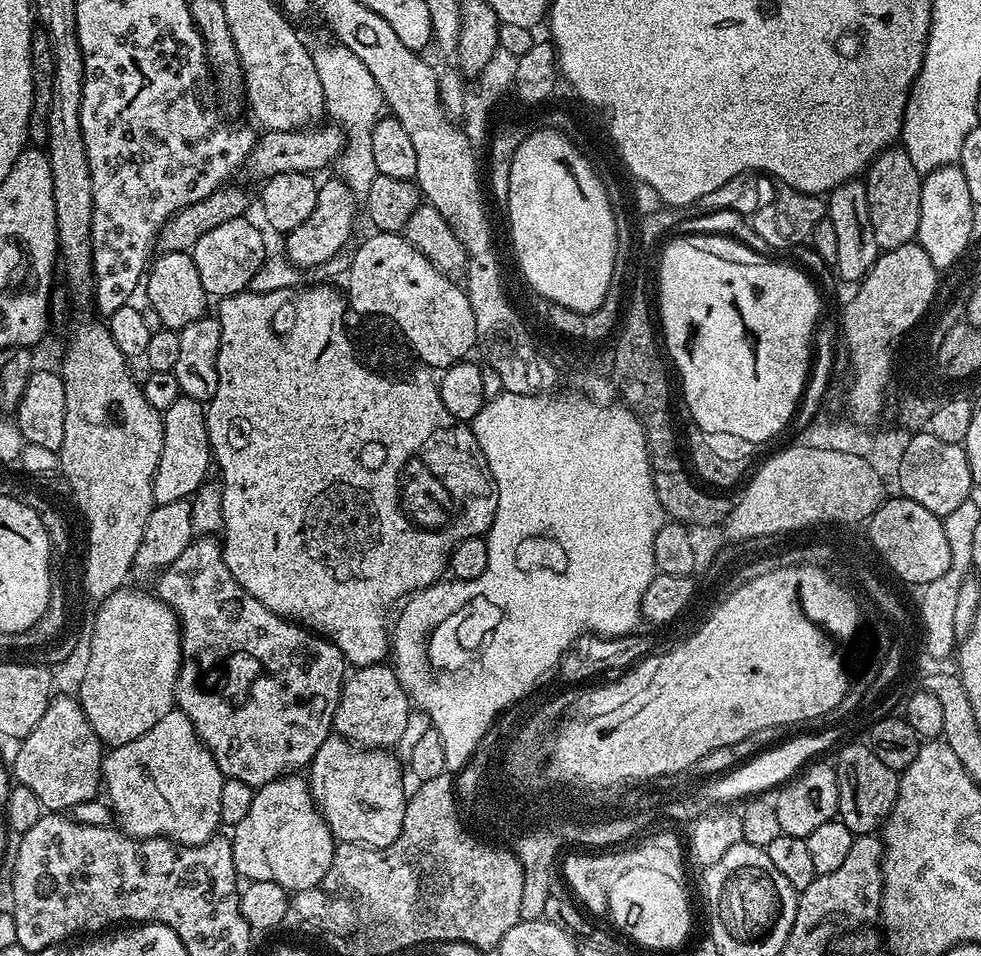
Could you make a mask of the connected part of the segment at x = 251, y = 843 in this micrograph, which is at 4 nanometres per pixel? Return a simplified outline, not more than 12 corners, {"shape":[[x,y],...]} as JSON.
{"shape":[[307,779],[255,789],[237,877],[319,888],[338,843]]}

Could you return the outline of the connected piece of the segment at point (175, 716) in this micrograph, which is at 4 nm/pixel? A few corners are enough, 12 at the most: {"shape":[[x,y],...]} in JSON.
{"shape":[[173,710],[102,760],[127,836],[201,844],[226,777]]}

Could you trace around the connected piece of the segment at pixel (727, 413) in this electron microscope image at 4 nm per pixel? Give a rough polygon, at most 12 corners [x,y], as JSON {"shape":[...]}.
{"shape":[[725,234],[660,256],[704,434],[760,446],[808,383],[817,285]]}

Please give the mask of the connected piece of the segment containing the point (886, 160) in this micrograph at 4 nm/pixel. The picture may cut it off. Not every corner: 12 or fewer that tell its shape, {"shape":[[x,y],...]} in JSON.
{"shape":[[903,147],[863,177],[881,250],[916,240],[922,173]]}

